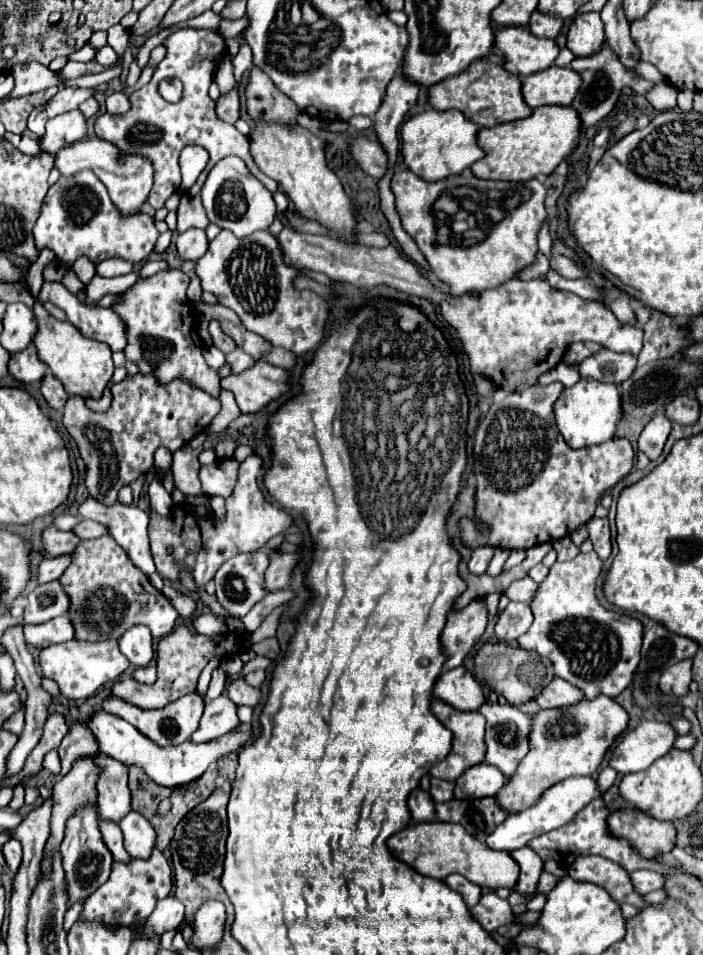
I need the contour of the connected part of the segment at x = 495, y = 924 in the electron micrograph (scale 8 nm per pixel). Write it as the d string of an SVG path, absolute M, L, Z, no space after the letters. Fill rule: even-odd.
M494 892L484 894L480 898L480 904L476 904L476 908L470 908L470 912L488 932L494 932L500 926L508 926L514 922L514 912L508 900L498 898Z

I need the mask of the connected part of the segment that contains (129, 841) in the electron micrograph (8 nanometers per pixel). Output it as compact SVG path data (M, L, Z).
M128 812L118 826L124 834L124 848L130 852L130 856L144 858L156 846L156 832L140 812Z

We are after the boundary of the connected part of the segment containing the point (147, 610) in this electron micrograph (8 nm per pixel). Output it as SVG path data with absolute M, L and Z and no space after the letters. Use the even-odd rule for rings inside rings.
M110 534L94 540L80 540L70 558L70 566L60 576L60 584L70 598L68 618L74 626L76 640L120 640L128 628L138 624L148 626L154 638L162 638L172 632L178 612L170 600L150 584L148 576L132 564Z

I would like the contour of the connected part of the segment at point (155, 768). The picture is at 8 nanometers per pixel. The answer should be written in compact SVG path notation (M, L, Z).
M96 710L90 714L88 728L98 742L98 752L112 756L126 766L140 766L156 784L168 786L168 788L184 786L184 784L196 780L210 766L214 766L218 758L222 758L224 754L240 750L250 740L250 732L246 732L246 734L230 732L230 734L224 734L222 740L214 740L210 744L184 742L176 748L156 748L156 744L152 744L146 736L140 736L140 732L136 732L136 728L132 728L132 724L128 724L126 720L120 720L118 716L112 716L104 710Z

